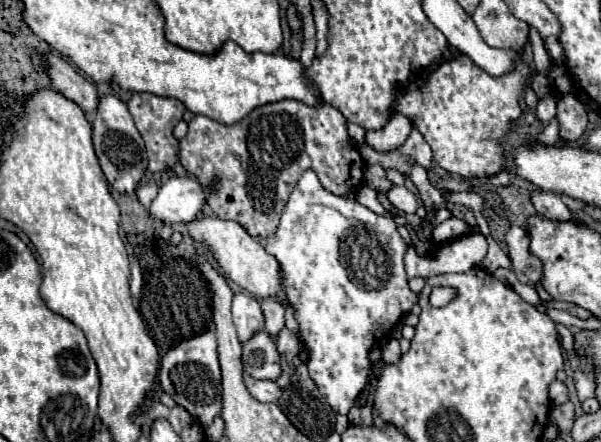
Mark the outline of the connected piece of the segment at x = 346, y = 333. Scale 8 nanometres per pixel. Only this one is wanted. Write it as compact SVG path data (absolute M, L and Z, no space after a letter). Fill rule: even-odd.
M307 169L285 205L277 233L265 241L265 251L281 265L289 305L309 353L311 379L331 409L347 415L369 381L371 347L417 303L405 273L407 245L393 219L375 215L355 199L327 193L313 169Z

